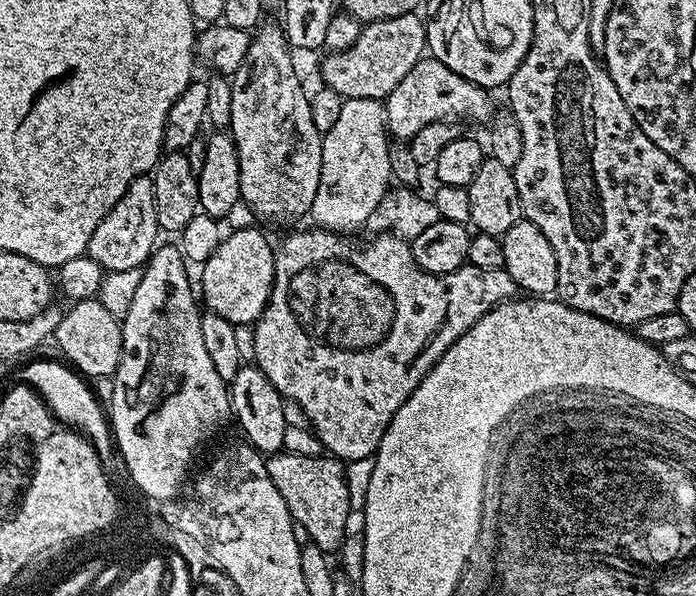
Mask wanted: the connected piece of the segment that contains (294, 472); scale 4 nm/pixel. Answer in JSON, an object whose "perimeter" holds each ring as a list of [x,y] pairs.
{"perimeter":[[[281,450],[267,457],[268,473],[270,482],[282,494],[282,502],[290,510],[293,521],[298,525],[299,531],[308,535],[307,539],[316,544],[326,554],[333,554],[340,548],[344,535],[348,532],[348,516],[353,515],[350,504],[350,491],[347,490],[347,478],[345,476],[345,465],[331,454],[319,454],[320,456],[303,456],[300,452],[288,452]]]}

